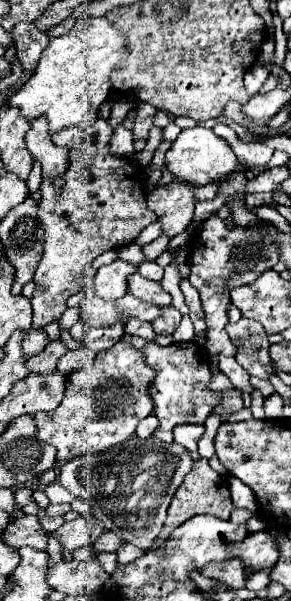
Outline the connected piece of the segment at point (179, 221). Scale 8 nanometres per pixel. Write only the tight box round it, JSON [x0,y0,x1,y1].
[147,180,195,238]

